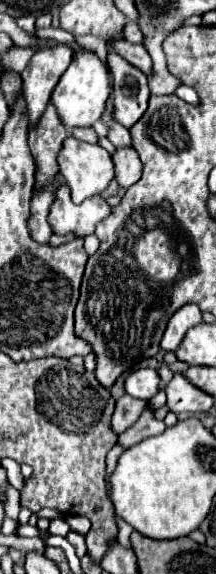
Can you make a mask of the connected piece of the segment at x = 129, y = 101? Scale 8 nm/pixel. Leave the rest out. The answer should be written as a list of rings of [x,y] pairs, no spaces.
[[[107,44],[107,66],[113,76],[113,120],[131,128],[147,110],[147,76]]]

